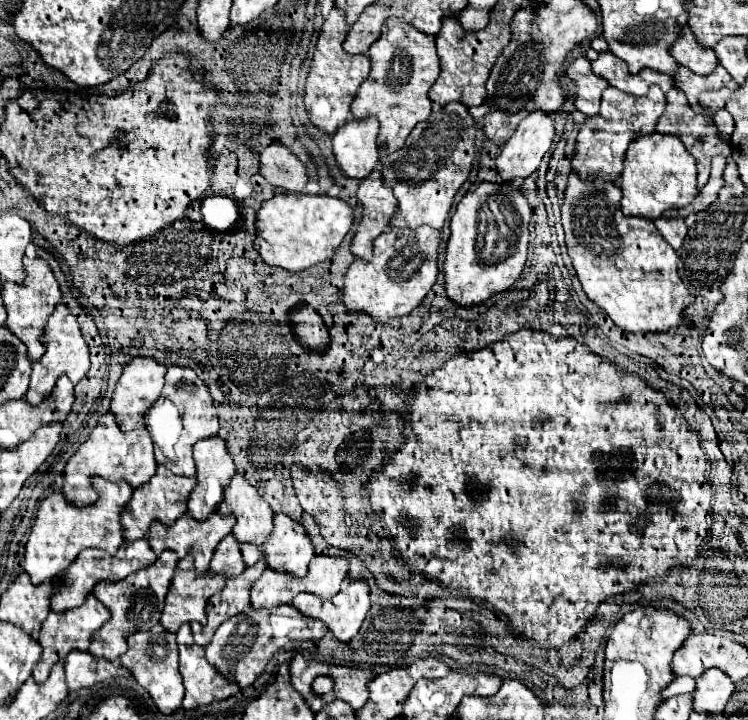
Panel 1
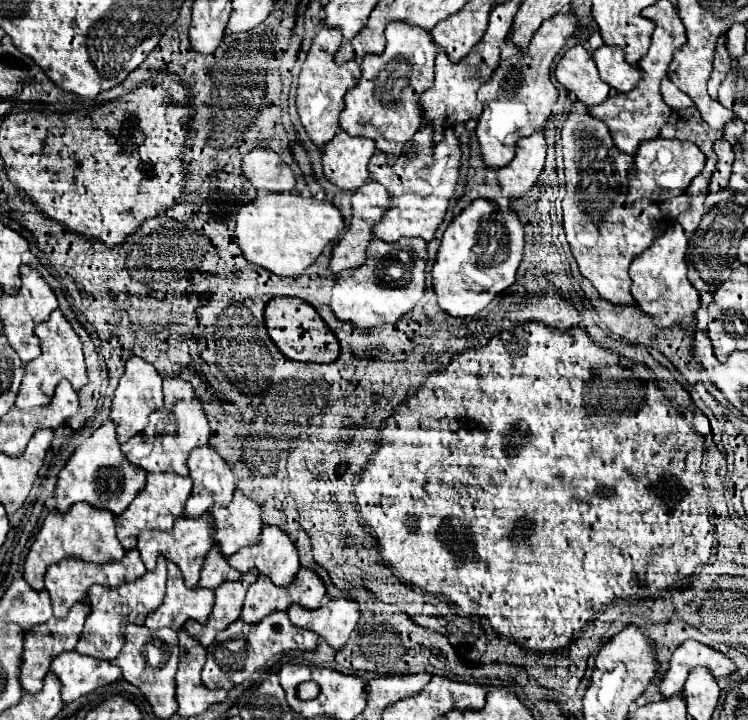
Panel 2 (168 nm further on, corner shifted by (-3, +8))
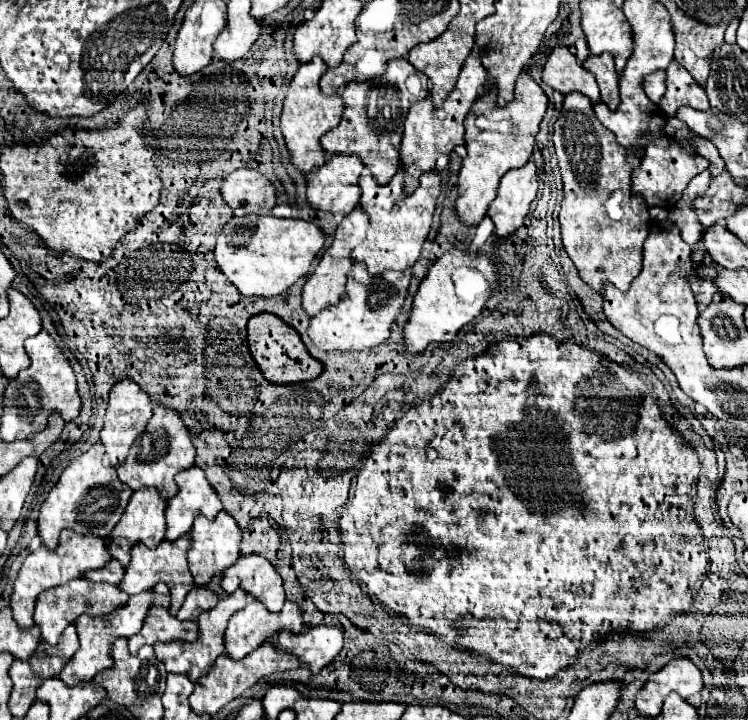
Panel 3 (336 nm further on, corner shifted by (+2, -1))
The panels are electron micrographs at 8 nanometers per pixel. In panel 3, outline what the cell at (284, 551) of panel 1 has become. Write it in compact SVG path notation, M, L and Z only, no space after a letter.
M251 553L251 555L241 555L237 559L235 565L231 565L229 569L225 569L223 573L223 583L221 587L231 593L235 589L245 589L249 595L257 597L259 601L263 601L263 605L269 609L269 611L279 611L285 603L285 589L283 589L283 581L281 581L281 575L277 573L277 569L273 569L273 563L257 553Z

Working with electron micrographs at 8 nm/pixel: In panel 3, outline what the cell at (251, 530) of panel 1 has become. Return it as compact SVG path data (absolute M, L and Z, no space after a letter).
M221 511L213 521L209 521L207 517L197 517L191 527L191 533L193 533L193 543L189 549L189 569L195 579L195 585L207 585L213 575L233 565L241 555L239 551L241 527L237 525L235 517L225 511Z

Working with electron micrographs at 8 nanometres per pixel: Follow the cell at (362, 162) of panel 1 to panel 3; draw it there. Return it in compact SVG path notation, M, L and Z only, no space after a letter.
M331 155L321 169L315 169L313 173L307 173L307 201L311 207L321 211L331 211L335 215L347 215L355 209L359 203L361 191L359 191L359 175L365 165L361 165L359 157L353 155Z

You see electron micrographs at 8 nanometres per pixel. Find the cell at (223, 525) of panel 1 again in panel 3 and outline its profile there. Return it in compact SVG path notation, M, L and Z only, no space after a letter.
M185 533L183 537L179 537L177 541L167 541L163 539L161 545L157 545L155 549L147 547L147 545L133 545L131 549L131 563L127 565L125 569L125 577L121 581L121 589L129 595L137 595L145 589L151 589L155 583L159 581L165 581L171 589L171 613L175 615L177 609L183 605L183 599L185 595L189 593L189 589L193 587L193 575L189 573L189 567L187 567L187 551L189 551L189 545L191 545L191 533Z

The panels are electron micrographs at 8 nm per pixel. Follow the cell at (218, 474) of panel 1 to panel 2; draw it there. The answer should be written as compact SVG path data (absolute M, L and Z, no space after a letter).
M210 446L190 452L186 466L190 468L194 488L184 504L184 518L202 516L212 504L230 504L234 494L234 476L230 466L216 452L212 452Z

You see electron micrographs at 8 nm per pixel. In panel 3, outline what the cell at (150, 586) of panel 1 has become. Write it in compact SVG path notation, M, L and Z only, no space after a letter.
M145 591L139 595L133 595L125 605L121 605L121 609L115 609L113 613L109 613L109 617L85 617L81 615L75 625L77 625L77 633L79 633L79 641L81 647L79 651L65 663L65 669L59 673L59 677L67 683L67 685L75 685L77 681L89 681L93 679L99 671L109 669L113 665L113 641L117 637L131 637L135 633L141 631L141 625L145 621L145 613L149 613L149 605L153 603L153 591Z

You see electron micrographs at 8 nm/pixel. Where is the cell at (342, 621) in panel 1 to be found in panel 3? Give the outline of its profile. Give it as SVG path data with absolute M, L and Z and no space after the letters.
M327 625L309 627L301 633L289 633L285 629L279 633L275 645L301 657L313 673L319 673L343 649L343 633Z

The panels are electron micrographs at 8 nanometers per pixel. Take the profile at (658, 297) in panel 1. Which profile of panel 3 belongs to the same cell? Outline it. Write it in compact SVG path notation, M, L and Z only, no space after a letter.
M569 93L565 97L563 109L565 109L563 119L555 121L553 145L563 179L563 201L559 211L559 223L561 223L565 251L575 263L579 277L597 293L605 289L605 283L613 283L619 289L629 289L633 277L641 271L641 251L643 251L643 241L649 235L649 221L651 221L645 201L643 199L637 201L631 191L631 173L639 165L643 151L623 149L615 141L613 133L597 121L593 113L593 103L583 93Z

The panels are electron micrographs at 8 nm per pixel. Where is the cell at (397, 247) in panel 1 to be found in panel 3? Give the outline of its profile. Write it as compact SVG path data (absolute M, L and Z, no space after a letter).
M353 263L353 269L347 275L347 287L337 305L325 307L317 317L309 323L309 337L319 349L325 351L349 351L349 349L371 349L389 339L391 325L403 309L407 289L411 281L411 269L401 273L387 269L377 277L369 277L369 271L361 263Z

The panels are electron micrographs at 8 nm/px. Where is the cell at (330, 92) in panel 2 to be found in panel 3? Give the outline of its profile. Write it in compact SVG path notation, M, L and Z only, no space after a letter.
M313 57L309 65L299 65L299 71L291 79L289 91L283 103L281 131L287 141L293 165L303 173L309 173L315 165L323 165L327 161L327 153L321 149L321 137L341 121L341 113L345 109L339 93L335 93L333 97L325 97L321 93L319 79L325 71L327 71L327 65L321 61L321 57Z

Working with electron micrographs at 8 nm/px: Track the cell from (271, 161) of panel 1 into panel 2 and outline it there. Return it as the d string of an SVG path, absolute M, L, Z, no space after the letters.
M254 148L242 158L242 174L256 190L272 194L294 192L296 178L286 164L278 164L278 154L266 148Z

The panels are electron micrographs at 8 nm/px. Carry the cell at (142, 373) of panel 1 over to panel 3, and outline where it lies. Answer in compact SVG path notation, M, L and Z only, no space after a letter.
M127 377L127 379L113 385L113 389L109 393L105 425L103 425L103 431L101 431L101 443L107 449L105 451L105 461L109 465L117 465L117 463L125 461L125 457L129 453L129 447L147 429L151 413L153 413L153 401L149 399L149 395L133 379Z

